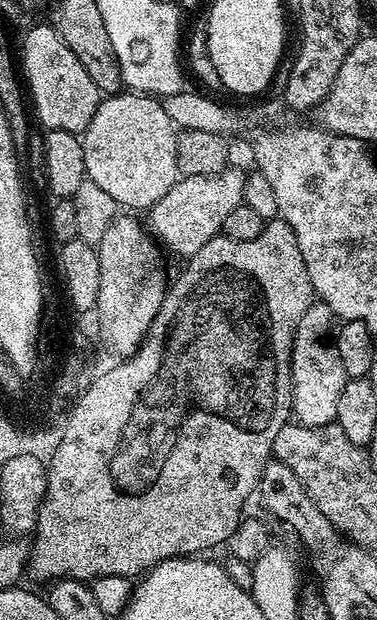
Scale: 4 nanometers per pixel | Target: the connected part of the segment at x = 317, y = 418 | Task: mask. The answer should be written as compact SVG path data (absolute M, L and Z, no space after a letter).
M311 303L304 318L300 318L300 326L296 330L294 345L290 351L292 416L297 423L309 428L335 423L340 390L344 390L348 379L344 366L340 366L340 354L334 349L330 337L330 320L332 321L332 313L326 304Z

